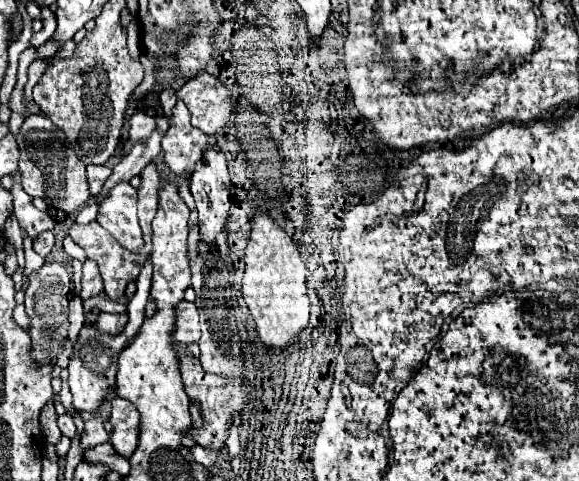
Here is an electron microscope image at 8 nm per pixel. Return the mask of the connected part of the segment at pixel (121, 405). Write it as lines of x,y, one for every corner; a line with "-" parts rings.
115,397
111,401
111,425
113,431
109,433
109,443
115,447
119,455
129,459
137,445
137,431
139,431
137,409
129,401

